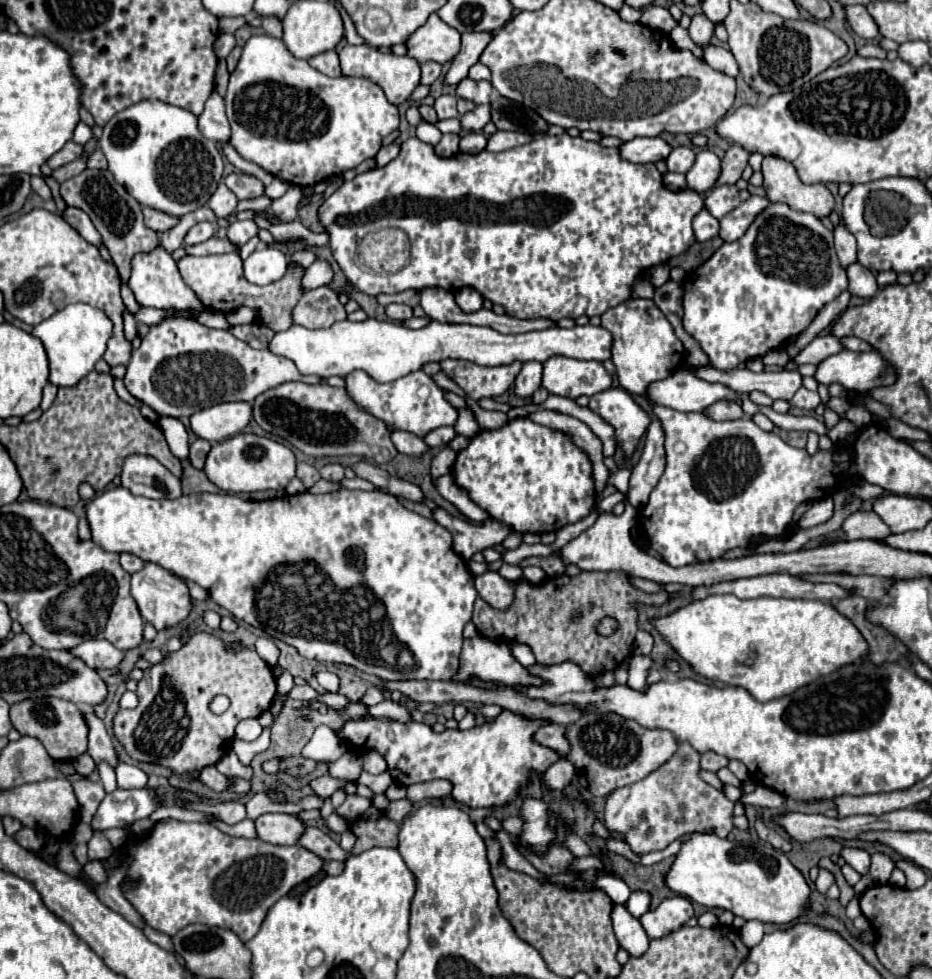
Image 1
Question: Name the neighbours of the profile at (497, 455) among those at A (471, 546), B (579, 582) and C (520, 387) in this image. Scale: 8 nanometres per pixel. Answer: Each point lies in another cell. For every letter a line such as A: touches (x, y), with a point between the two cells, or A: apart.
A: touches (501, 522)
B: apart
C: apart

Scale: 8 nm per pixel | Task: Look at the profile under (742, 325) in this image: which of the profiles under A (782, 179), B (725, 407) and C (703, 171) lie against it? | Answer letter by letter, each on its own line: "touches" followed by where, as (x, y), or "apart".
A: touches (793, 208)
B: apart
C: apart

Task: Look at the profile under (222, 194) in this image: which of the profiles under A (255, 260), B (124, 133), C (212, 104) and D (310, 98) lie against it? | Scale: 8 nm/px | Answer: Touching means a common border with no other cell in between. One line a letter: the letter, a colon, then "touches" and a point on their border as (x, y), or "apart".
A: apart
B: touches (213, 193)
C: apart
D: apart

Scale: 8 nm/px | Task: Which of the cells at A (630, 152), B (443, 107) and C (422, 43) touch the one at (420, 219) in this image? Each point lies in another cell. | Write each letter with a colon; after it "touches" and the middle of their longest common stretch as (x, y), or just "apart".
A: touches (631, 161)
B: apart
C: apart

